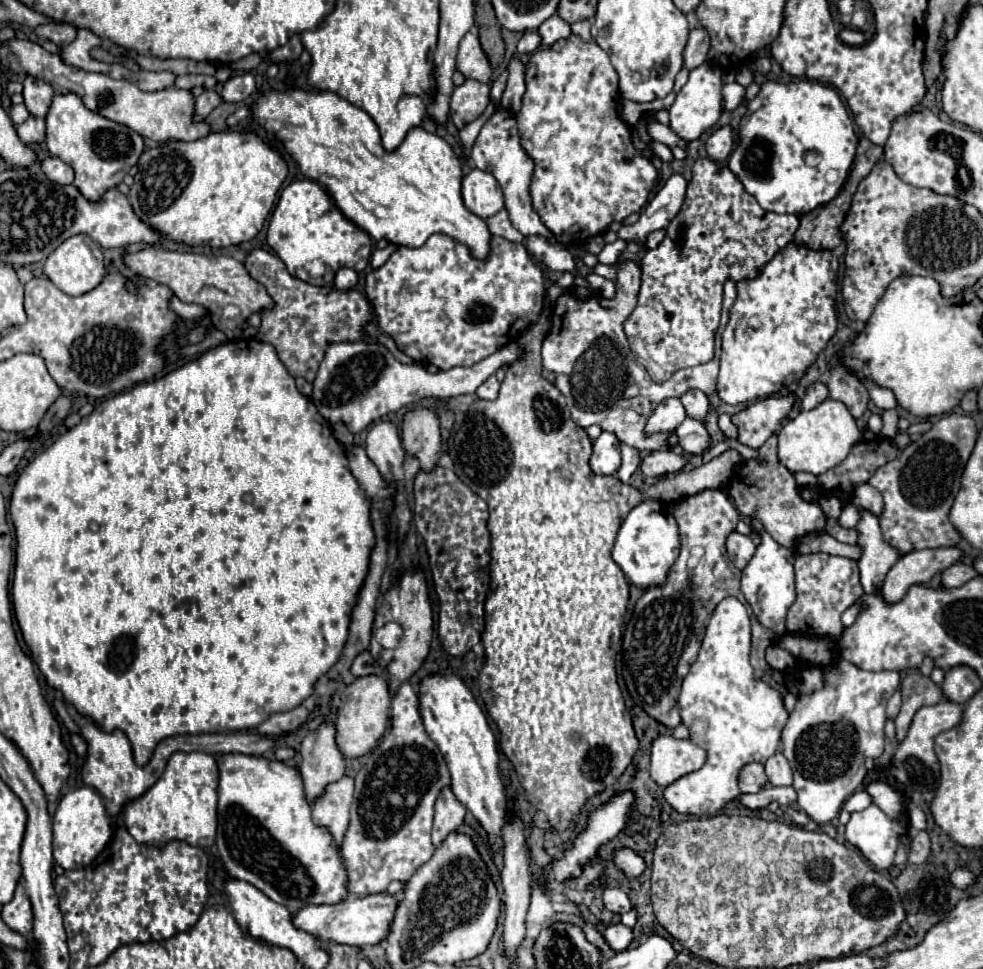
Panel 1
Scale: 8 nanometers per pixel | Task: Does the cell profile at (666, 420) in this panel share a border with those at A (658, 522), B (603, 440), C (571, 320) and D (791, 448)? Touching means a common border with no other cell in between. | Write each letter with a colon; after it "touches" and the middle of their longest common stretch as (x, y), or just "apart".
A: apart
B: apart
C: touches (652, 413)
D: apart

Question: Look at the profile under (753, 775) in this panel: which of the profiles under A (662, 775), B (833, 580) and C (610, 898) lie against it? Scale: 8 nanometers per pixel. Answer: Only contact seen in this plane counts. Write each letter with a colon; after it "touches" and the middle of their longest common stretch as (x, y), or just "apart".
A: apart
B: apart
C: apart

